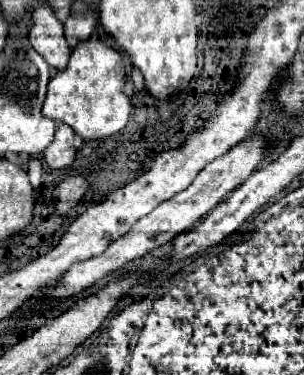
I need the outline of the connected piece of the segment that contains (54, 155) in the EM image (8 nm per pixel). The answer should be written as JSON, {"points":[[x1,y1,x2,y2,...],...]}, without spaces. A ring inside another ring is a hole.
{"points":[[58,125,56,129,56,137,54,141,46,147,44,151,44,161,52,167,52,169,64,169,74,161,76,155,76,147,74,147,74,131,68,125]]}

